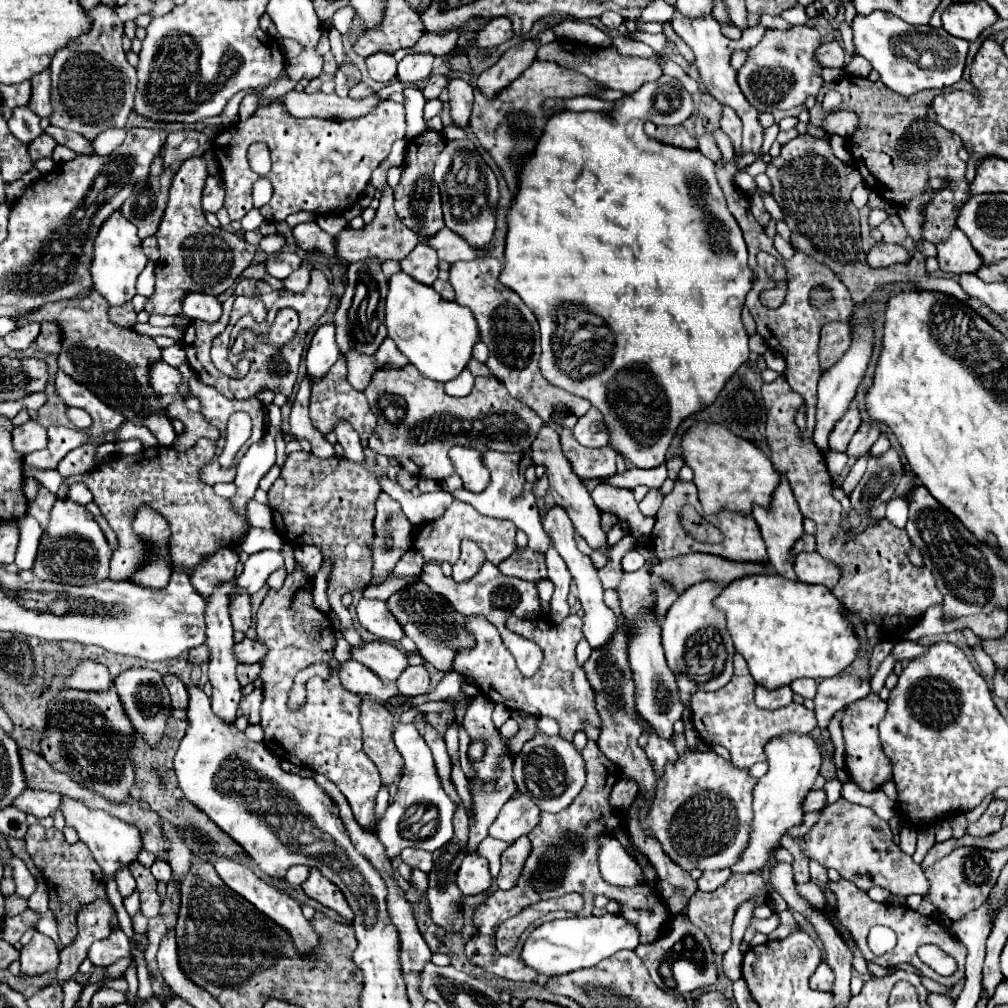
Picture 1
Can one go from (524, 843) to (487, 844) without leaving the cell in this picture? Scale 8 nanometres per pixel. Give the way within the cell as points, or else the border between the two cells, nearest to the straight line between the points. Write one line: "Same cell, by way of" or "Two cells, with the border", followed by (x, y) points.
Two cells, with the border (496, 877), (498, 877), (501, 868), (501, 853), (504, 850), (506, 850), (506, 848), (508, 848), (509, 843)

